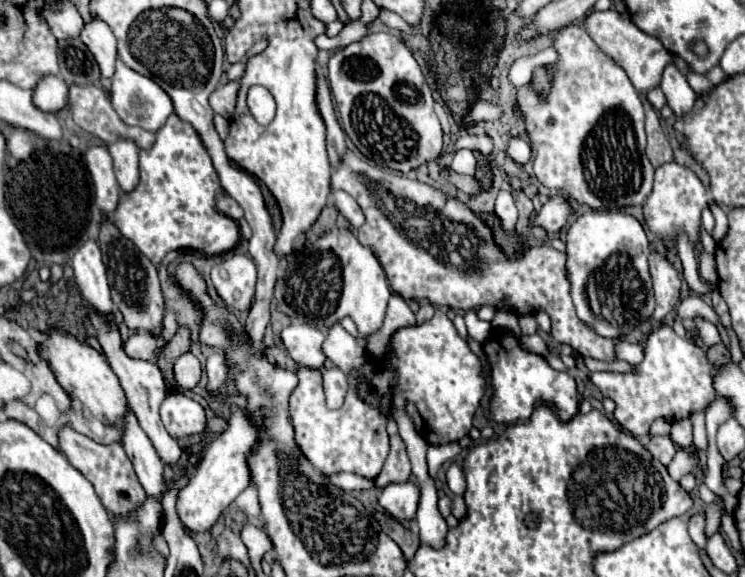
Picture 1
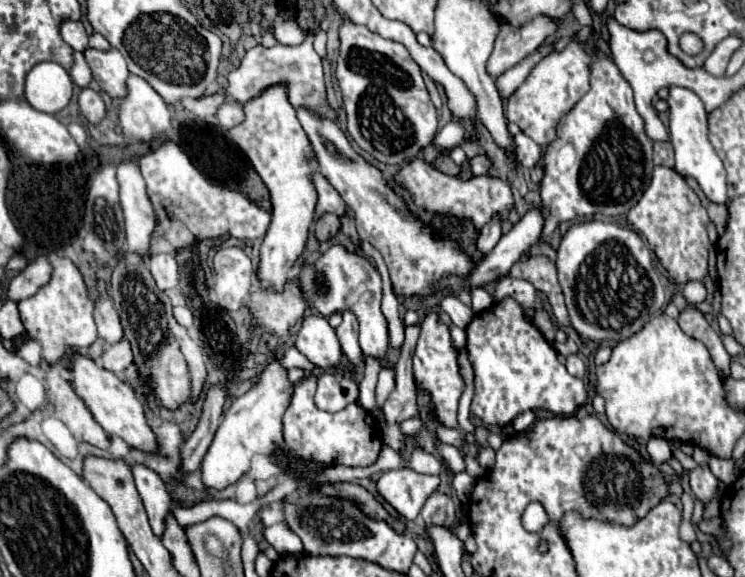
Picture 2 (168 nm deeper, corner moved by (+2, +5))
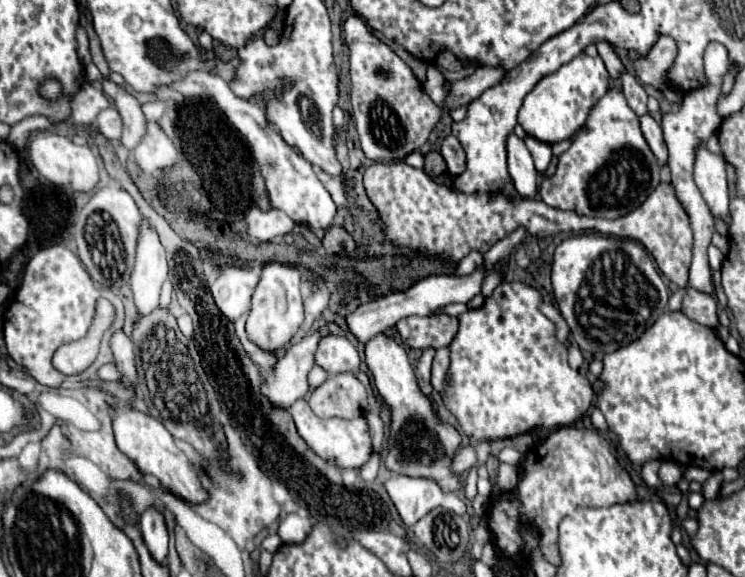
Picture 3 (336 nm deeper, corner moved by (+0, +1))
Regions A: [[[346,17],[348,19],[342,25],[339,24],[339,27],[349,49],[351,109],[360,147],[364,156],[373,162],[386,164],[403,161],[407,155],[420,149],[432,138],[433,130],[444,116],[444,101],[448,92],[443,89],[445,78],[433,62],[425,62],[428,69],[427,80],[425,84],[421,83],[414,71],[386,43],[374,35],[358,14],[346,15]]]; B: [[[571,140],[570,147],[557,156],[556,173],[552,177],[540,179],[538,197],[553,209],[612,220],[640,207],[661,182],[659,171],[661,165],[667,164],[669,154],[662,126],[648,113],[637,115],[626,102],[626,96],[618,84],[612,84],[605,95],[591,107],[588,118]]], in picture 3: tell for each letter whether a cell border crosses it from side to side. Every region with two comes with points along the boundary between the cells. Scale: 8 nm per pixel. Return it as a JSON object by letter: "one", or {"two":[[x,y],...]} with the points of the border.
{"A":{"two":[[423,84],[423,90],[443,108]]},"B":{"two":[[639,116],[638,121],[643,138],[660,166]]}}

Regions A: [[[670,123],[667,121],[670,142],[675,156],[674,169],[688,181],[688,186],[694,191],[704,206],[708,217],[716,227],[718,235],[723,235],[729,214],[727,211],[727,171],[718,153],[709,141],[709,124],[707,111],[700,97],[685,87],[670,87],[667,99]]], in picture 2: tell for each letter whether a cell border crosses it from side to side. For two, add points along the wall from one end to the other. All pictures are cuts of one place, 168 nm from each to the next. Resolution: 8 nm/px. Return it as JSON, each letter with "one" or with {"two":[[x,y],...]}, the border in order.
{"A":{"two":[[686,178],[688,176],[693,178],[700,190],[713,202],[726,204]]}}

